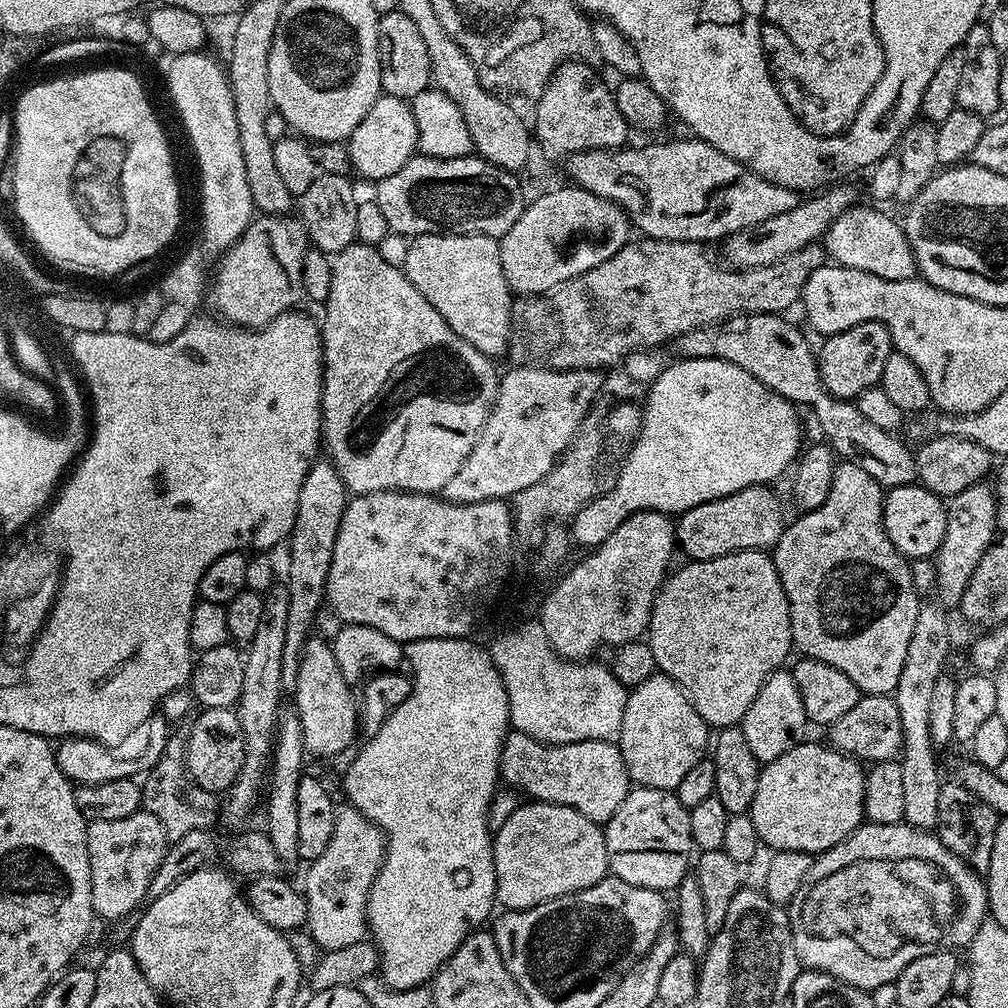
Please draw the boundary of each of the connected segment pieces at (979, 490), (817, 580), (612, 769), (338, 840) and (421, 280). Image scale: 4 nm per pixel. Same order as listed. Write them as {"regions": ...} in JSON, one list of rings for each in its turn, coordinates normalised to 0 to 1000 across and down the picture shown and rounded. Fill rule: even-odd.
{"regions":[[[[973,478],[966,482],[958,482],[954,490],[943,493],[938,500],[938,530],[935,530],[935,542],[929,547],[929,582],[927,591],[938,604],[949,602],[958,587],[958,581],[970,562],[974,558],[974,550],[989,535],[988,523],[988,486],[983,479]]],[[[833,458],[829,461],[827,478],[823,482],[823,490],[819,490],[819,498],[812,502],[812,506],[799,508],[791,511],[791,516],[779,523],[778,529],[774,531],[774,536],[768,545],[768,555],[770,557],[770,567],[774,571],[774,576],[778,582],[778,588],[782,594],[782,604],[786,614],[786,637],[791,644],[795,643],[797,650],[803,655],[814,655],[827,665],[835,665],[843,677],[847,677],[853,682],[854,688],[862,690],[880,690],[888,688],[891,681],[891,672],[895,669],[895,657],[899,657],[899,645],[903,641],[903,629],[907,629],[907,617],[911,613],[915,595],[909,590],[907,577],[903,577],[902,557],[883,538],[883,534],[877,525],[877,494],[878,485],[873,483],[872,478],[863,474],[855,462]]],[[[511,724],[505,725],[500,732],[496,773],[505,783],[529,795],[565,800],[596,819],[602,817],[613,800],[617,800],[625,784],[625,771],[614,737],[582,734],[568,738],[539,738]]],[[[341,796],[331,808],[331,827],[327,839],[305,858],[300,884],[306,896],[304,924],[321,944],[350,938],[362,932],[365,925],[365,888],[371,871],[381,854],[381,825],[367,815],[354,802]]],[[[423,232],[422,234],[410,234],[406,237],[406,250],[403,252],[403,260],[399,267],[405,279],[442,315],[442,319],[470,347],[474,347],[480,353],[493,355],[500,353],[504,348],[504,339],[508,335],[508,304],[510,291],[504,285],[502,272],[498,272],[498,256],[496,255],[496,243],[493,235],[475,234],[474,232]]]]}

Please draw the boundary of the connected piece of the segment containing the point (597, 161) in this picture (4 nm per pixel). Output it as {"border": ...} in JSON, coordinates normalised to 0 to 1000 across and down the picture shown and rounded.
{"border":[[[663,139],[660,143],[639,143],[636,147],[620,145],[617,147],[590,147],[572,151],[563,160],[563,175],[568,184],[580,187],[593,196],[601,196],[623,213],[626,225],[632,231],[648,238],[702,238],[717,239],[729,230],[746,226],[768,212],[780,212],[795,200],[795,191],[780,185],[772,185],[751,171],[745,171],[740,164],[716,153],[698,139]]]}

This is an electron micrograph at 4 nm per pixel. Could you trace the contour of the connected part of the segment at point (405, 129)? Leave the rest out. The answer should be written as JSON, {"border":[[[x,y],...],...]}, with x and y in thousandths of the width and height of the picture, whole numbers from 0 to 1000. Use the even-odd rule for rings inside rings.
{"border":[[[379,93],[367,105],[363,117],[355,121],[355,125],[345,136],[343,144],[348,155],[348,166],[357,175],[368,181],[376,181],[387,177],[403,161],[415,151],[415,125],[411,121],[411,113],[406,100]]]}

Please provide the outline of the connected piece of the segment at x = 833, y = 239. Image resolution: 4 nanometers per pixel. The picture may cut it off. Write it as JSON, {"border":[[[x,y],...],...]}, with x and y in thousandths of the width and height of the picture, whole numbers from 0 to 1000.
{"border":[[[850,204],[839,208],[821,225],[815,235],[815,245],[822,259],[835,266],[859,268],[859,272],[871,272],[871,276],[884,278],[903,278],[910,273],[907,248],[897,231],[894,219],[884,218],[877,210],[869,206]]]}

